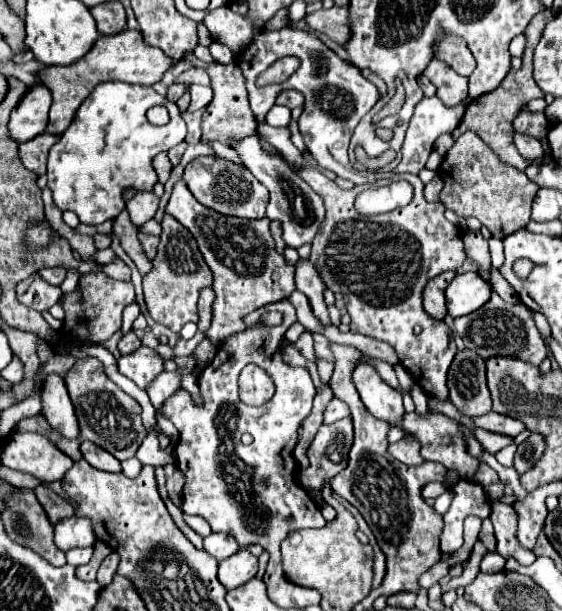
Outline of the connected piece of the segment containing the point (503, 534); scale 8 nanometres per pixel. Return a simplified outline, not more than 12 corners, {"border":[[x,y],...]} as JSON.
{"border":[[491,499],[497,553],[531,565],[535,553],[517,541],[517,513]]}

